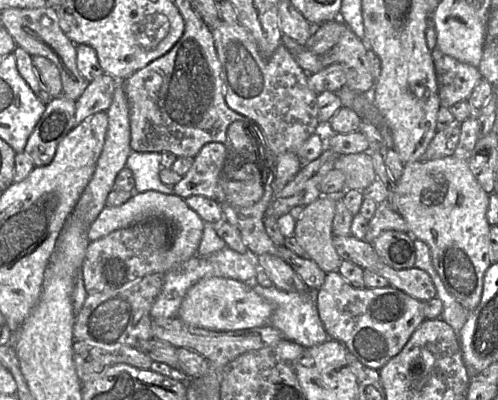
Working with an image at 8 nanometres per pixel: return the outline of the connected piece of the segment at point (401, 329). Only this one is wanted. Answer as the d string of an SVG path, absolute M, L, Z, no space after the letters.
M337 271L327 273L324 284L317 291L318 314L329 338L343 343L364 366L377 371L401 352L413 332L426 319L424 302L392 286L354 288Z

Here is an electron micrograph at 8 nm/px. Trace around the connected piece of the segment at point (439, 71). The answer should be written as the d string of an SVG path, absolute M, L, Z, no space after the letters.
M438 49L432 51L440 105L450 107L462 100L468 100L472 91L482 79L478 67L458 61Z

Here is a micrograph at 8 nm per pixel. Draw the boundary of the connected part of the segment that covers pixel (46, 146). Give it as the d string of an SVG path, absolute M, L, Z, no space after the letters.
M64 96L48 102L24 149L35 166L45 166L53 160L58 145L77 125L75 111L76 101Z

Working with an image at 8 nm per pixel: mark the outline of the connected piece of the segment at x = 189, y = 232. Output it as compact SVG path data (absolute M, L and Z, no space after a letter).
M158 191L134 192L124 204L116 207L105 205L96 220L89 226L88 238L96 241L111 232L126 228L149 219L163 219L172 230L171 248L176 255L176 261L182 263L197 255L202 240L204 221L191 209L185 199L175 194L164 194Z

